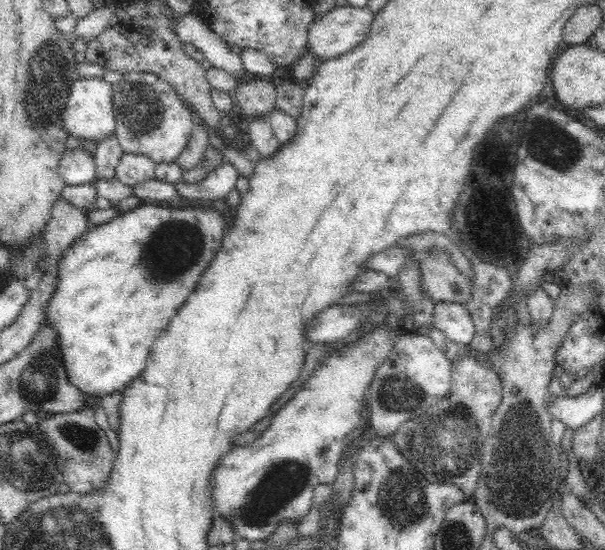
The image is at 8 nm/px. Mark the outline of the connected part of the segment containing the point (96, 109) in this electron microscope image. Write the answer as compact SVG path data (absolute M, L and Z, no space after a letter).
M103 76L80 77L70 88L69 95L66 108L62 109L63 125L69 135L100 143L104 137L115 133L113 85Z

